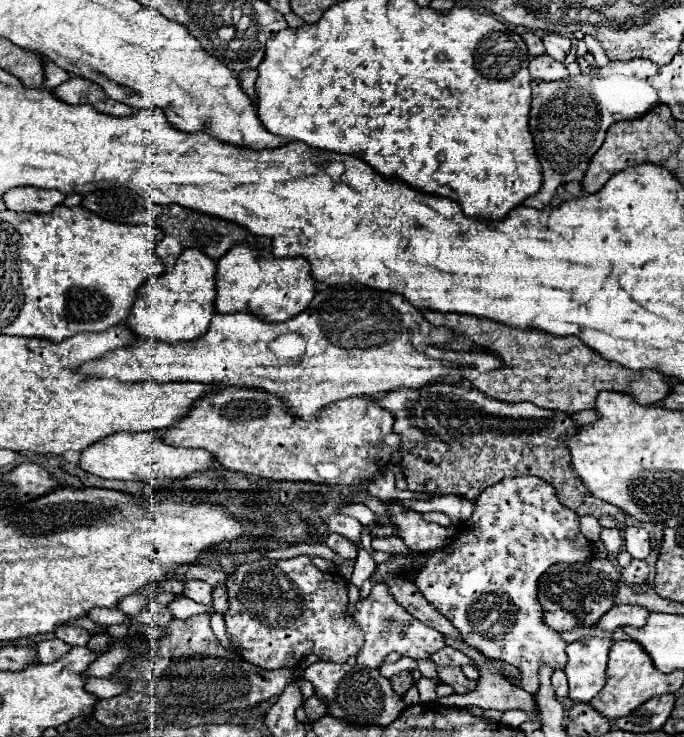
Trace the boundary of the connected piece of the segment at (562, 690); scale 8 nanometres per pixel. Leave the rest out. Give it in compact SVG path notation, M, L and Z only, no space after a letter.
M556 669L552 675L552 687L556 691L556 697L566 697L568 695L568 681L566 681L566 673L562 669Z

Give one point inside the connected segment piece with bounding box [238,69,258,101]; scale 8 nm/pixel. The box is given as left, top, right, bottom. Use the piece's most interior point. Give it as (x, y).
(247, 78)

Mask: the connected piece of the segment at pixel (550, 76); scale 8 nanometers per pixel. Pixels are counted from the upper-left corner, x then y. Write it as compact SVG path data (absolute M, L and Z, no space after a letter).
M538 55L530 59L530 75L532 79L542 79L542 81L558 81L568 75L566 65L552 59L550 55Z

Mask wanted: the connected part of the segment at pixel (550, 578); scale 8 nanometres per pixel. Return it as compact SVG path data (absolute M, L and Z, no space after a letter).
M588 559L588 563L552 565L538 583L538 599L544 611L544 623L554 631L572 631L576 627L594 627L594 623L614 607L620 573L608 559Z

